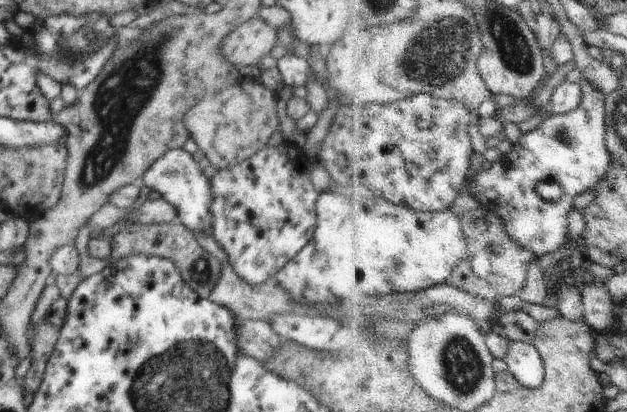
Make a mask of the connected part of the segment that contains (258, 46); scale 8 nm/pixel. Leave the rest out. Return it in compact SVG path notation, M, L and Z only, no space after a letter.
M260 16L251 18L222 40L222 54L235 67L256 67L279 41L276 33Z

